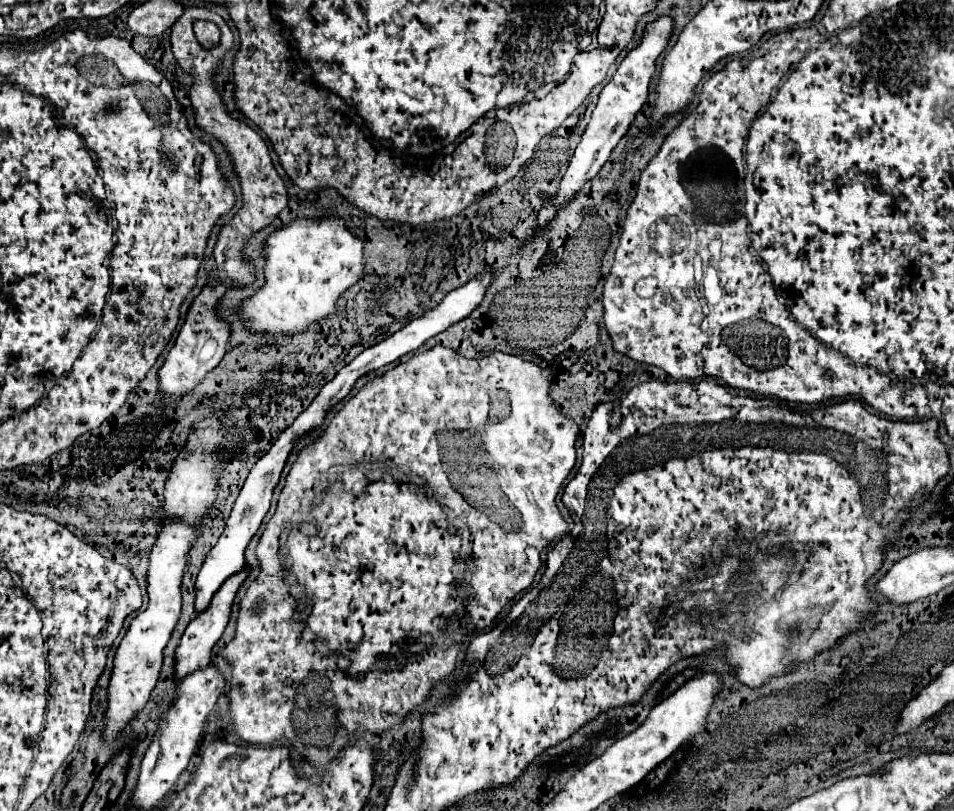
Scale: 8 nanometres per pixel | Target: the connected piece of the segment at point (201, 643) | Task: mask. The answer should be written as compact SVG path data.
M241 571L239 575L233 575L233 577L231 577L225 585L221 585L221 589L215 593L211 605L187 625L187 629L185 629L185 633L183 633L183 637L181 637L181 643L179 643L179 647L177 647L177 655L175 655L175 679L177 679L177 683L181 683L181 679L185 679L185 675L191 675L193 671L199 671L199 669L209 667L211 647L219 641L219 637L223 635L223 631L225 631L225 627L227 627L233 597L235 597L237 589L241 587L241 583L245 581L245 577L247 577L247 571Z

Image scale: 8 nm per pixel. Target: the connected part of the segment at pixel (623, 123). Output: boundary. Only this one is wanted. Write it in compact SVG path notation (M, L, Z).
M663 15L663 17L655 19L653 23L649 23L645 27L641 43L635 49L631 49L627 53L627 57L621 61L619 69L615 71L615 75L611 77L611 81L605 85L605 89L599 95L599 103L597 103L595 111L591 115L591 121L589 121L589 125L587 125L587 129L583 133L581 143L577 145L577 149L573 153L573 159L571 159L571 163L567 167L567 173L565 173L565 177L563 177L563 181L559 185L557 197L539 211L535 231L543 231L545 225L557 215L557 207L563 205L569 197L573 197L583 187L583 183L593 179L599 173L599 169L607 163L613 147L627 133L627 129L629 129L631 121L635 119L637 111L647 101L649 83L653 79L653 73L655 73L655 63L657 63L659 55L665 51L669 39L671 39L671 33L673 33L673 19L669 15Z

